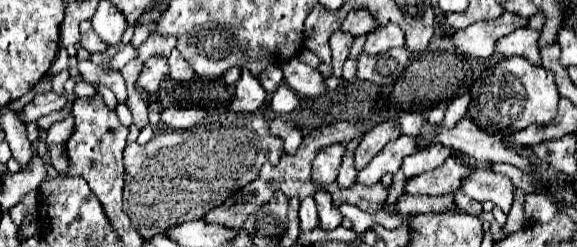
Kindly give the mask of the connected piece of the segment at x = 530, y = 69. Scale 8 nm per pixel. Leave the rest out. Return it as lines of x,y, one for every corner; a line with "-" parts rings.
514,56
498,62
472,84
468,116
482,130
514,134
530,124
548,126
556,118
558,100
560,94
556,90
552,72
544,70
542,66
534,66
526,58

